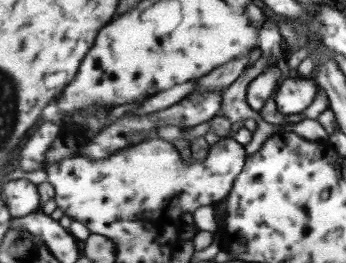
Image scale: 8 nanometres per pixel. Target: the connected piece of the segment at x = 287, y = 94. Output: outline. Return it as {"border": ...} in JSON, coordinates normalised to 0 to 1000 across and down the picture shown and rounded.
{"border":[[[864,293],[861,300],[821,297],[795,354],[801,422],[818,437],[870,433],[887,418],[919,354],[910,297]]]}

